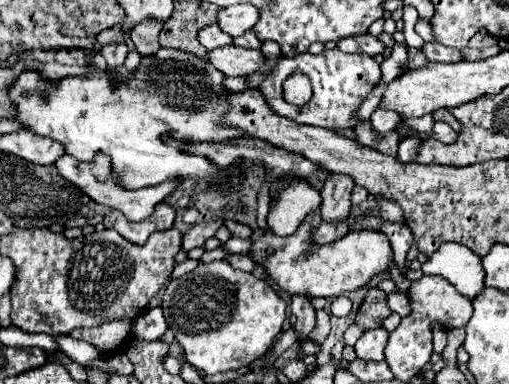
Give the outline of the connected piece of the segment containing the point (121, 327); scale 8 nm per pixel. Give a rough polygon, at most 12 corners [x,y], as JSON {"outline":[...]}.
{"outline":[[134,320],[76,328],[70,336],[112,352],[130,336]]}

